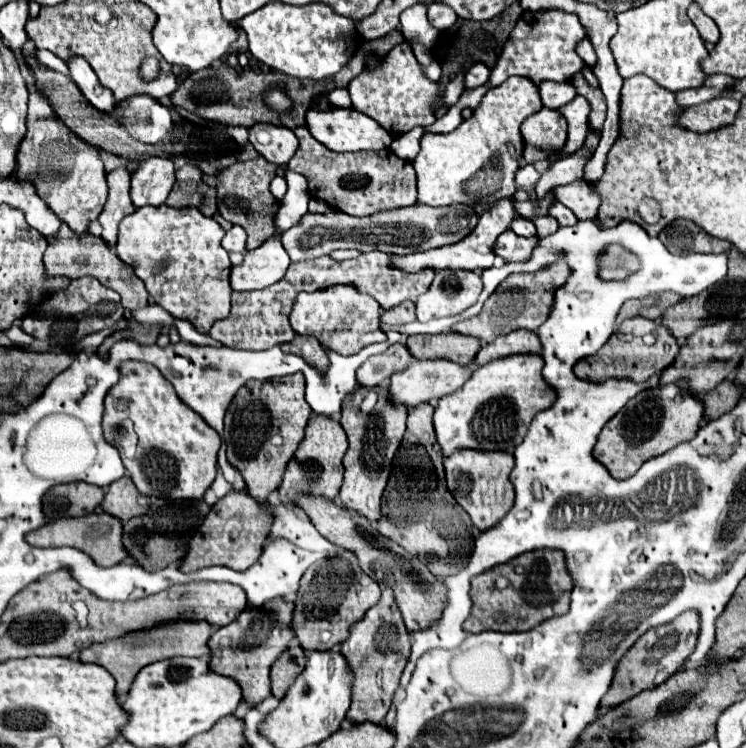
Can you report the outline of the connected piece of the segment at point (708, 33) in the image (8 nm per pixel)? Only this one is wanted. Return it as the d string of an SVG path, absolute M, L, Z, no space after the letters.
M692 3L692 5L688 7L688 17L690 17L690 21L696 25L696 29L700 31L700 37L702 37L708 45L718 43L720 33L718 33L716 23L714 23L708 15L704 15L702 9L700 9L696 3Z

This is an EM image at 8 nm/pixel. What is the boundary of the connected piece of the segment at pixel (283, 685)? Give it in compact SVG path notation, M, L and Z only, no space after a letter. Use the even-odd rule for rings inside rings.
M278 659L270 669L270 689L276 699L282 699L294 677L302 671L302 667L288 659Z

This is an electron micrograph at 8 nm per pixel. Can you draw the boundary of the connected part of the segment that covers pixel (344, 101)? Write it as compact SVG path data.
M334 89L334 91L330 91L326 97L328 97L328 101L330 101L330 107L336 107L336 109L346 109L346 107L350 107L348 89Z

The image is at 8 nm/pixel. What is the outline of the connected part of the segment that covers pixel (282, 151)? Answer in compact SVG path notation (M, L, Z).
M256 123L254 127L250 127L248 141L266 161L278 167L286 167L286 163L298 149L294 131L272 123Z

